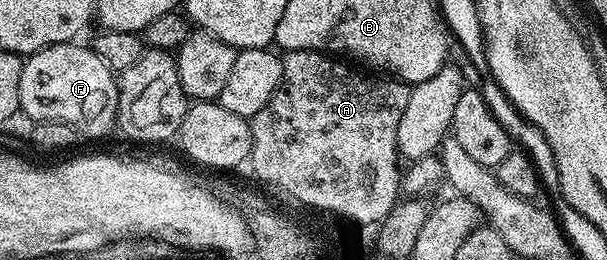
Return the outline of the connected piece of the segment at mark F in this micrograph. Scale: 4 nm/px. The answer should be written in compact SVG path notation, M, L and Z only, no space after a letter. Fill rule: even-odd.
M70 41L68 43L56 43L54 47L44 47L42 51L35 51L28 56L23 62L23 77L19 77L19 101L21 102L20 110L25 111L25 115L32 121L37 123L66 123L77 130L78 136L89 139L97 139L100 135L105 135L109 130L114 130L117 121L117 79L112 67L109 67L104 61L99 58L88 46L76 47L76 42Z

